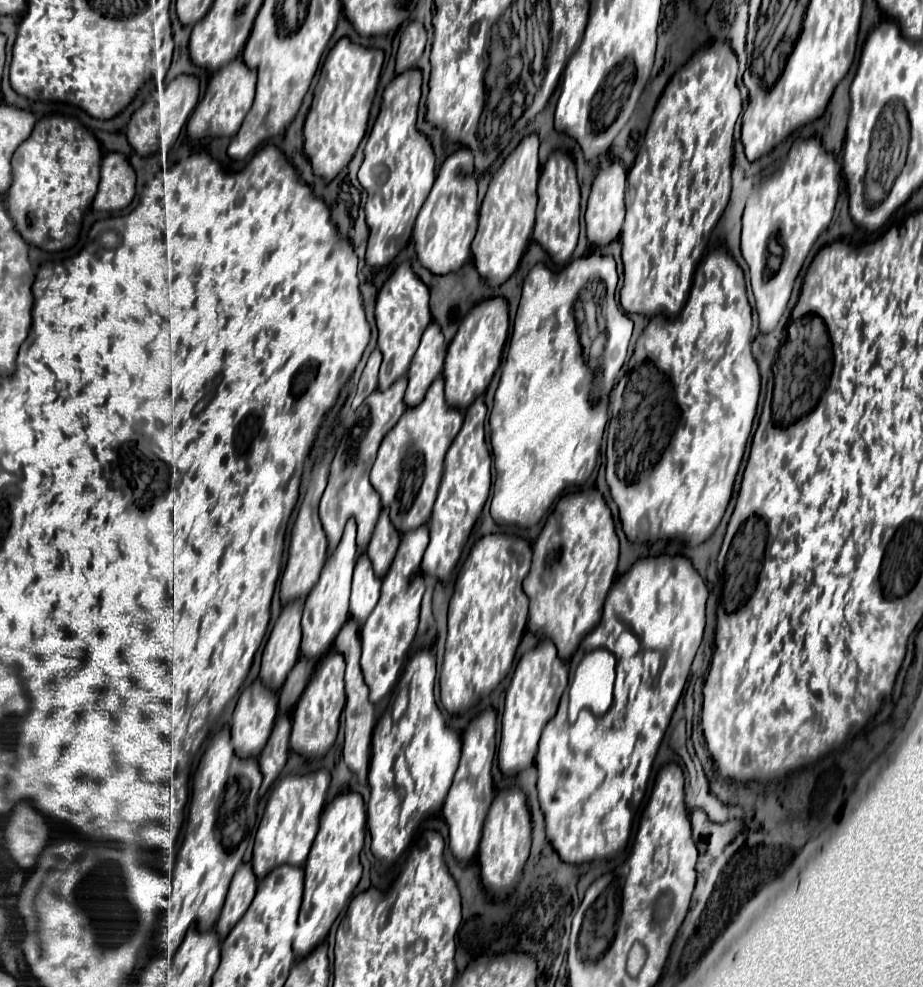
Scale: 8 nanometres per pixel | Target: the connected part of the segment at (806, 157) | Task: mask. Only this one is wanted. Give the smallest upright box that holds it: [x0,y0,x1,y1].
[742,139,838,333]

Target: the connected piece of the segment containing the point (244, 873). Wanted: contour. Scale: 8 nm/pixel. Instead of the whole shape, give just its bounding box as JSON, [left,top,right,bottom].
[216,863,256,941]

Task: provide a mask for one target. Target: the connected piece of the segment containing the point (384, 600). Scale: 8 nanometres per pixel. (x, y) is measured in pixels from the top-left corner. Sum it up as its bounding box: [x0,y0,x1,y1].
[360,525,428,701]

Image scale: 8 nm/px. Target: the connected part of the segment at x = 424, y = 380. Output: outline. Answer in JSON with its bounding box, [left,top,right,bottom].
[404,323,446,407]

